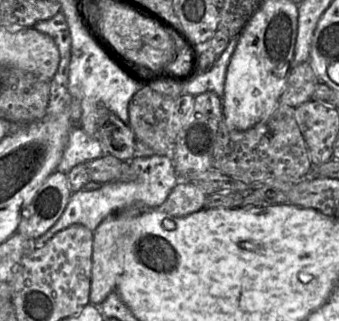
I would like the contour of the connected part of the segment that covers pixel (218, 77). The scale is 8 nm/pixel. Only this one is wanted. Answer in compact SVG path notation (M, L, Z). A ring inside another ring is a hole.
M238 37L229 40L228 46L217 57L215 64L209 71L178 81L179 84L183 84L183 93L196 96L205 92L213 92L222 100L227 67L236 48L237 41Z

